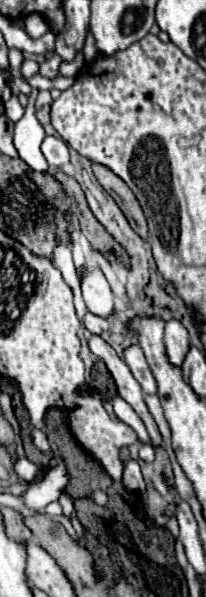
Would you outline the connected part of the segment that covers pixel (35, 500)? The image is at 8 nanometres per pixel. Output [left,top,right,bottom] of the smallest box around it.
[24,460,66,512]

